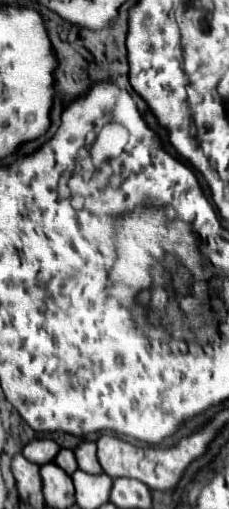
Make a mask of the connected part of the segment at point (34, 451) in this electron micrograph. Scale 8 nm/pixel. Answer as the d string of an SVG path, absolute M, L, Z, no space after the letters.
M39 438L39 440L31 440L31 442L23 448L23 456L25 456L29 462L33 462L33 464L43 466L43 464L53 462L53 458L57 456L57 450L59 450L59 446L57 446L53 440L43 440L43 438Z

